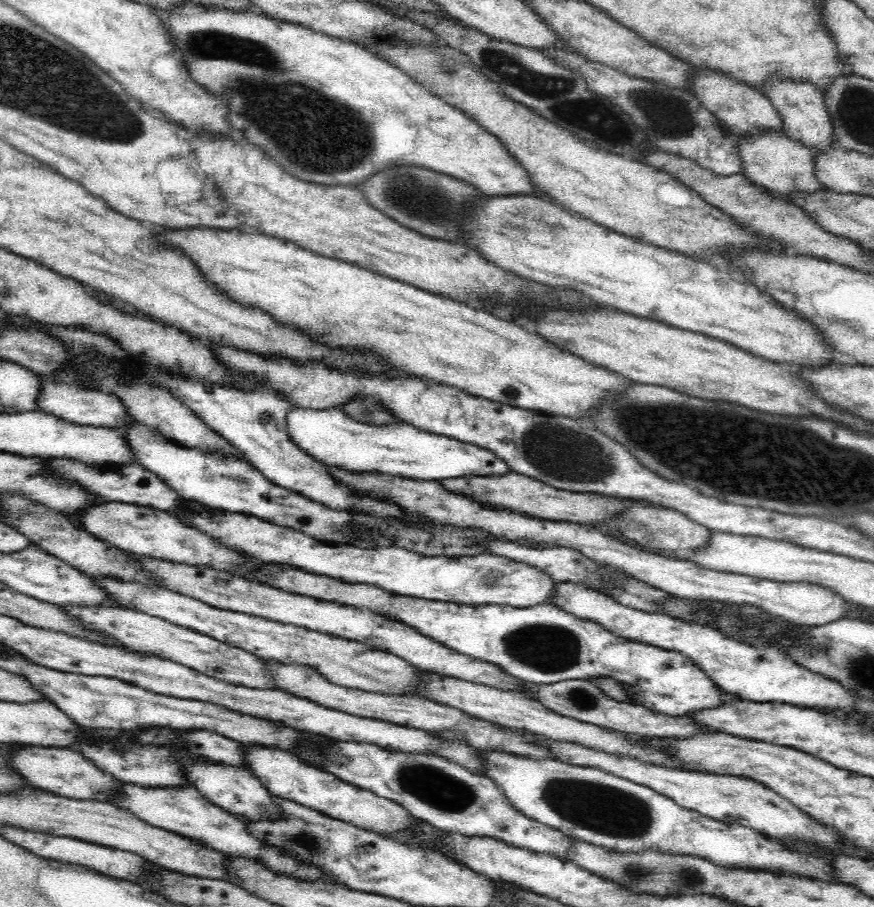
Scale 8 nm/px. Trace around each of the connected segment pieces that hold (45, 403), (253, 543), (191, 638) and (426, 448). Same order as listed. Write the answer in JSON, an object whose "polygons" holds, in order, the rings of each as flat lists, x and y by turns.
{"polygons":[[[48,376,43,383,39,405,45,413,82,426,118,429,138,424,127,413,126,407,115,394,106,394,96,389,84,389,74,384,58,383,58,381,52,381,51,376]],[[223,511,220,516,208,512,190,512,177,516,182,523,218,540,226,547,246,553,262,563,288,565,314,575,328,576,348,584,368,584,400,596,466,604,492,604,530,608,551,603,556,582,535,566,492,554,477,556,423,556,395,546,334,546,302,533,270,524,254,516]],[[61,607,68,612,70,617,76,617,86,629,109,634,117,642,124,642,127,650,135,652,149,652,160,658,173,660,182,666,211,676,219,681,234,684,236,686,266,690,280,689,276,681,267,670,267,661,258,658,241,648,220,642,206,634,183,628,166,620,149,616,142,612,134,612,132,609,118,609,116,607]],[[291,408,287,414,286,424,290,438,298,448,301,448,306,454,320,463,339,466,350,472,383,472,390,476,403,476,406,479,438,482,467,476,489,477,512,473,509,464,498,458,498,455,494,454,494,452,447,436,424,432,402,422,394,422,394,424,390,422,390,424,374,426,350,418,347,414,344,414,342,409,329,408,319,411,318,409]]]}

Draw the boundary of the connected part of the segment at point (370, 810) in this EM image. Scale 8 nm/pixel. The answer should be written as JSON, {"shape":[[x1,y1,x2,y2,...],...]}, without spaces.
{"shape":[[248,745,245,750,246,763,251,773,261,781,274,797,294,801,306,808,314,809,327,817,346,821,360,829,366,829,382,835,386,839,411,846,414,839,419,839,420,820,393,800,376,796,374,792,353,784,345,783,337,776,311,764,306,764,294,753,282,750]]}

